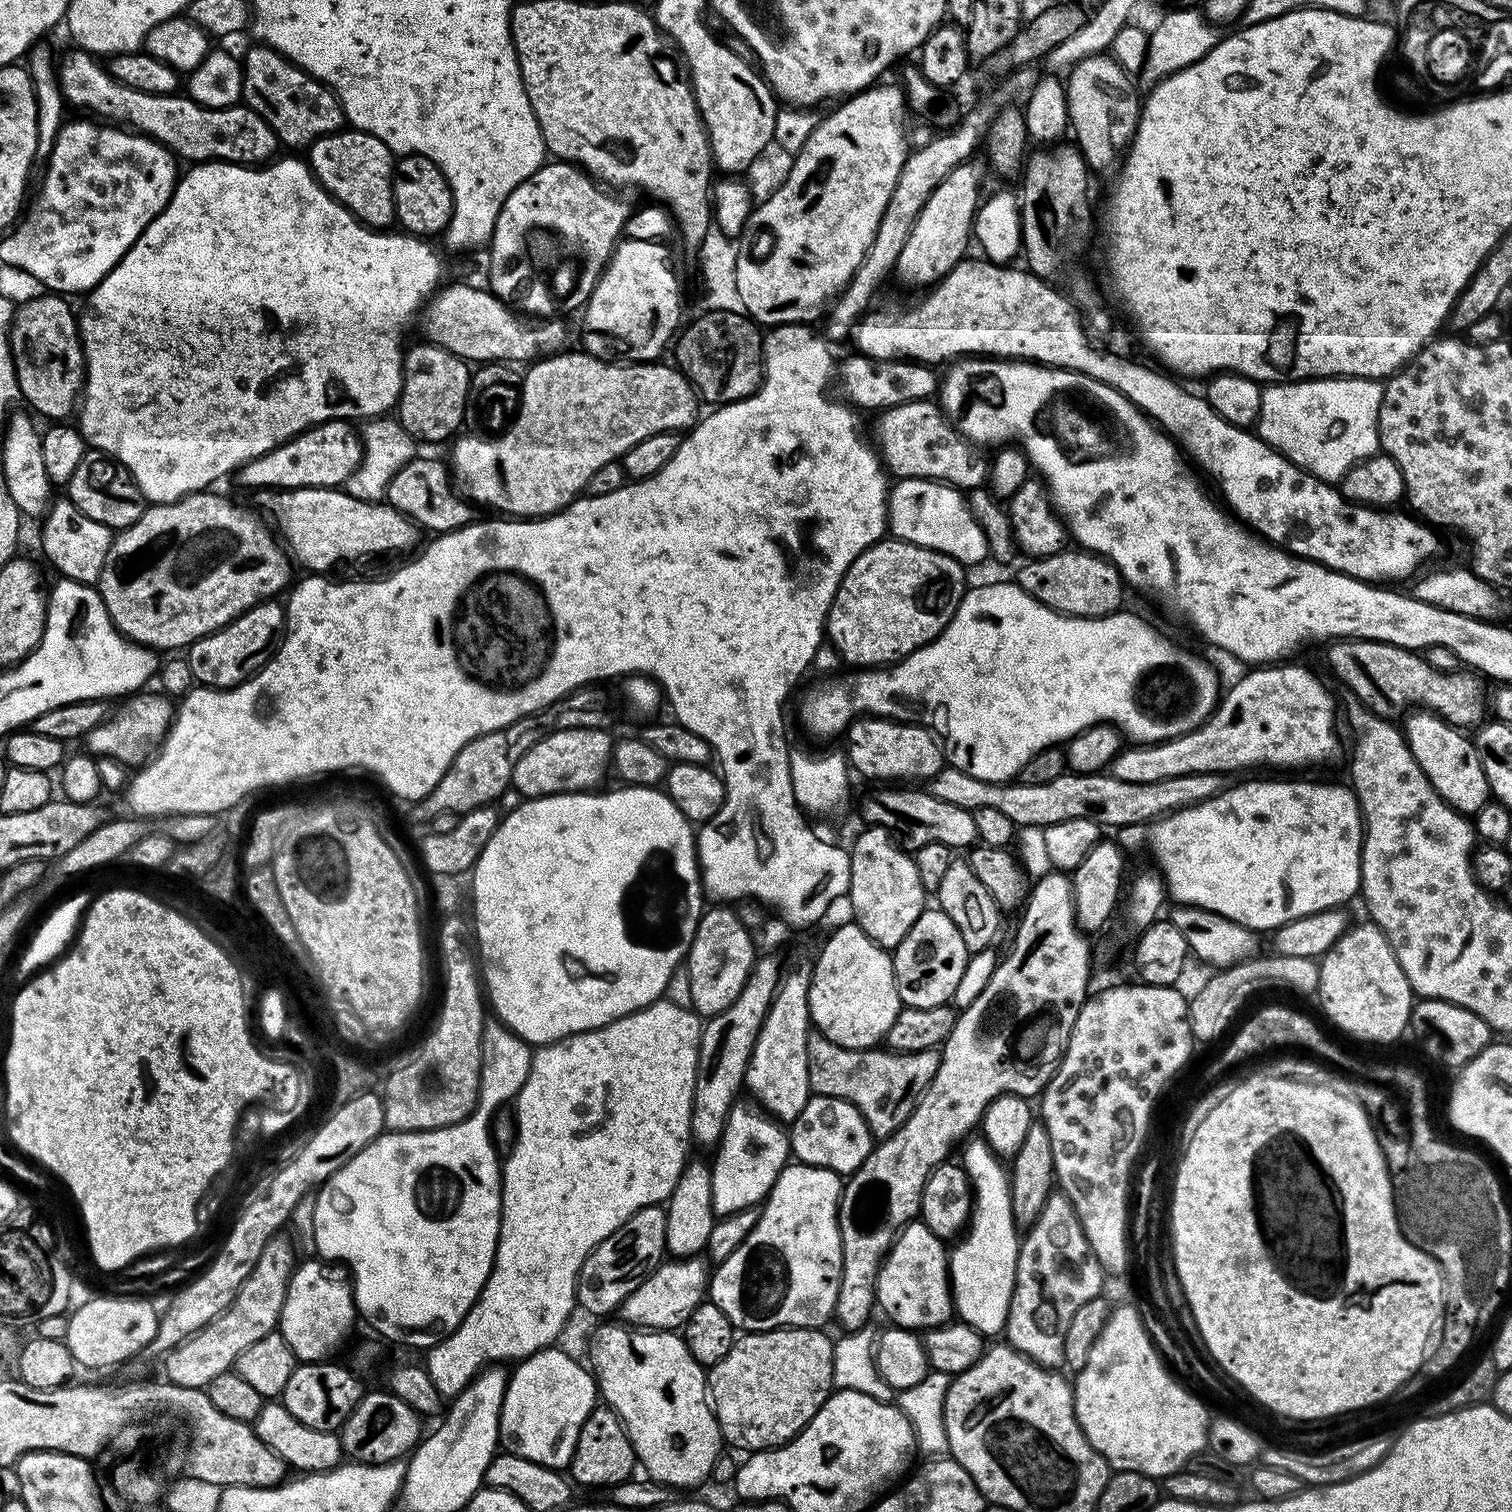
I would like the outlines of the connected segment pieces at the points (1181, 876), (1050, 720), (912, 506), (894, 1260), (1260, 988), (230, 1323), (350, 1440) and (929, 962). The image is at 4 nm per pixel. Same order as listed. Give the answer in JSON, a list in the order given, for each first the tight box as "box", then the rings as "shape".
[{"box":[1148,780,1364,930],"shape":[[[1248,780],[1245,784],[1236,784],[1194,806],[1181,806],[1159,817],[1151,828],[1152,837],[1148,840],[1148,848],[1156,859],[1155,867],[1164,877],[1167,895],[1171,899],[1173,896],[1177,905],[1217,912],[1220,916],[1243,924],[1245,928],[1272,930],[1327,908],[1339,908],[1345,903],[1343,900],[1360,892],[1360,845],[1364,843],[1364,821],[1355,792],[1345,785],[1343,788],[1340,784],[1311,784],[1308,780]]]},{"box":[800,582,1222,784],"shape":[[[1015,582],[1009,584],[984,584],[981,588],[969,587],[964,597],[960,599],[958,610],[952,621],[944,627],[944,632],[936,640],[932,640],[926,646],[914,650],[909,656],[896,661],[895,664],[869,668],[857,671],[856,676],[848,676],[845,680],[832,680],[829,684],[818,687],[811,693],[808,692],[800,700],[800,720],[804,728],[812,736],[840,736],[848,731],[850,717],[853,714],[867,714],[877,718],[887,718],[904,722],[920,722],[923,716],[932,720],[937,716],[936,724],[944,731],[942,747],[944,755],[950,761],[951,767],[962,770],[979,780],[1002,784],[1019,777],[1020,771],[1039,752],[1046,748],[1063,745],[1080,732],[1085,732],[1093,724],[1112,724],[1119,728],[1125,737],[1128,736],[1140,746],[1158,744],[1162,740],[1173,740],[1179,736],[1185,736],[1187,732],[1193,732],[1199,728],[1213,712],[1216,705],[1222,699],[1222,687],[1220,688],[1220,676],[1200,656],[1179,648],[1172,640],[1167,640],[1156,628],[1151,628],[1140,616],[1132,612],[1121,610],[1112,613],[1111,616],[1066,616],[1063,612],[1056,612],[1053,608],[1047,608],[1042,602],[1038,602],[1030,594],[1026,594],[1020,585]]]},{"box":[887,479,989,566],"shape":[[[897,479],[888,493],[887,527],[895,539],[938,550],[965,566],[989,559],[988,543],[961,489],[939,480]]]},{"box":[876,1222,954,1330],"shape":[[[913,1222],[900,1231],[895,1244],[892,1245],[884,1263],[881,1264],[876,1275],[876,1308],[889,1316],[891,1323],[897,1328],[909,1330],[927,1330],[938,1328],[953,1319],[954,1305],[952,1290],[948,1278],[949,1253],[944,1252],[945,1241],[941,1237],[932,1235],[923,1222]]]},{"box":[1188,954,1320,1041],"shape":[[[1257,954],[1250,960],[1243,960],[1241,964],[1232,964],[1228,968],[1217,971],[1212,974],[1216,976],[1210,977],[1197,990],[1196,997],[1191,997],[1188,1005],[1188,1024],[1197,1041],[1216,1039],[1219,1041],[1233,1027],[1237,1017],[1241,1015],[1240,1007],[1255,992],[1264,992],[1267,988],[1277,988],[1280,992],[1293,992],[1296,996],[1315,997],[1319,993],[1320,965],[1313,957],[1294,958],[1279,954],[1271,955]]]},{"box":[163,1234,298,1389],"shape":[[[284,1234],[273,1236],[262,1250],[254,1270],[250,1270],[246,1282],[242,1282],[237,1290],[230,1307],[163,1357],[166,1380],[182,1387],[207,1389],[218,1374],[235,1369],[236,1359],[242,1350],[254,1346],[258,1338],[266,1338],[266,1334],[277,1331],[287,1286],[298,1265],[296,1254],[298,1248],[291,1239],[288,1241]]]},{"box":[339,1390,422,1464],"shape":[[[387,1390],[365,1391],[356,1409],[339,1429],[340,1447],[349,1461],[357,1464],[395,1464],[403,1461],[422,1439],[421,1413]]]},{"box":[891,907,970,1008],"shape":[[[929,907],[910,926],[906,938],[891,953],[894,982],[901,1005],[906,1008],[929,1008],[942,1006],[953,999],[956,987],[962,981],[970,953],[958,926],[950,922],[946,913],[939,907]]]}]

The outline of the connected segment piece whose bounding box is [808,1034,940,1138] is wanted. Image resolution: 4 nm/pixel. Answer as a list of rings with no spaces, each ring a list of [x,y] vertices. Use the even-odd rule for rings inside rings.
[[[819,1034],[808,1037],[808,1086],[815,1095],[842,1098],[851,1104],[866,1100],[868,1094],[874,1096],[874,1100],[876,1096],[886,1096],[884,1106],[870,1106],[870,1112],[874,1116],[866,1118],[866,1112],[860,1112],[876,1138],[892,1136],[904,1125],[906,1118],[910,1118],[910,1114],[916,1109],[916,1103],[930,1086],[934,1074],[938,1074],[939,1065],[940,1052],[935,1048],[917,1052],[893,1052],[880,1046],[843,1048]],[[888,1108],[892,1108],[894,1120],[882,1120],[882,1116],[876,1114],[876,1110]]]

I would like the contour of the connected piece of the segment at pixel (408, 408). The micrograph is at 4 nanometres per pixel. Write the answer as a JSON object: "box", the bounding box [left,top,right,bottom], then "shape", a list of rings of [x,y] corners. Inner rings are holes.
{"box":[398,343,470,444],"shape":[[[423,343],[416,344],[413,348],[411,345],[404,354],[404,378],[400,386],[398,422],[408,431],[408,435],[417,441],[429,440],[430,443],[436,444],[447,436],[455,437],[461,431],[459,428],[464,420],[464,403],[467,400],[469,403],[470,400],[469,365],[437,344]]]}

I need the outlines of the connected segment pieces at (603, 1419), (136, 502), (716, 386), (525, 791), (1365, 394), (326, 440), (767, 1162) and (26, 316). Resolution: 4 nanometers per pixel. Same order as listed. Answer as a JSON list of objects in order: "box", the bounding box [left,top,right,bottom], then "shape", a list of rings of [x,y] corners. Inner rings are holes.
[{"box":[570,1406,637,1489],"shape":[[[597,1406],[588,1413],[582,1430],[576,1436],[576,1449],[570,1465],[571,1479],[584,1488],[611,1489],[627,1481],[637,1471],[636,1451],[628,1440],[628,1433],[615,1412],[607,1406]],[[632,1472],[632,1473],[631,1473]],[[576,1480],[577,1481],[576,1481]]]},{"box":[66,450,146,530],"shape":[[[99,450],[85,451],[66,491],[67,499],[72,500],[86,518],[94,518],[94,522],[102,522],[113,530],[123,530],[138,522],[146,507],[142,490],[126,465]]]},{"box":[675,311,764,406],"shape":[[[705,311],[701,315],[688,329],[685,327],[675,341],[675,363],[679,371],[712,406],[730,404],[733,400],[752,395],[764,378],[764,336],[761,329],[744,314]]]},{"box":[511,728,614,798],"shape":[[[575,728],[574,730],[562,730],[542,738],[514,766],[511,787],[517,788],[524,798],[539,798],[542,796],[563,796],[579,792],[581,790],[592,790],[597,787],[596,783],[610,772],[612,762],[612,750],[614,747],[613,737],[608,737],[609,733],[602,728]]]},{"box":[1258,376,1385,482],"shape":[[[1361,376],[1269,383],[1260,394],[1258,434],[1271,448],[1281,452],[1287,460],[1304,469],[1309,476],[1317,476],[1325,482],[1339,482],[1355,464],[1381,451],[1378,414],[1384,389],[1385,385],[1381,381],[1363,380]]]},{"box":[234,420,364,490],"shape":[[[328,420],[307,428],[299,436],[271,448],[266,454],[248,460],[235,473],[234,479],[244,488],[291,490],[294,488],[340,488],[347,485],[364,456],[364,445],[347,420]]]},{"box":[710,1102,790,1218],"shape":[[[737,1102],[732,1108],[724,1127],[724,1136],[714,1152],[716,1161],[710,1164],[712,1211],[720,1218],[759,1205],[772,1191],[774,1182],[790,1160],[788,1132],[780,1129],[783,1127],[759,1107],[748,1104]]]},{"box":[10,294,86,422],"shape":[[[60,294],[44,295],[48,296],[36,296],[33,300],[26,301],[21,308],[19,305],[15,309],[10,329],[10,343],[16,365],[16,384],[20,387],[22,400],[29,404],[27,407],[33,413],[41,412],[42,415],[49,416],[49,421],[60,422],[65,419],[63,416],[68,416],[71,412],[73,415],[82,396],[86,379],[84,345],[80,339],[77,313],[72,313],[71,306],[64,301],[67,299]]]}]

